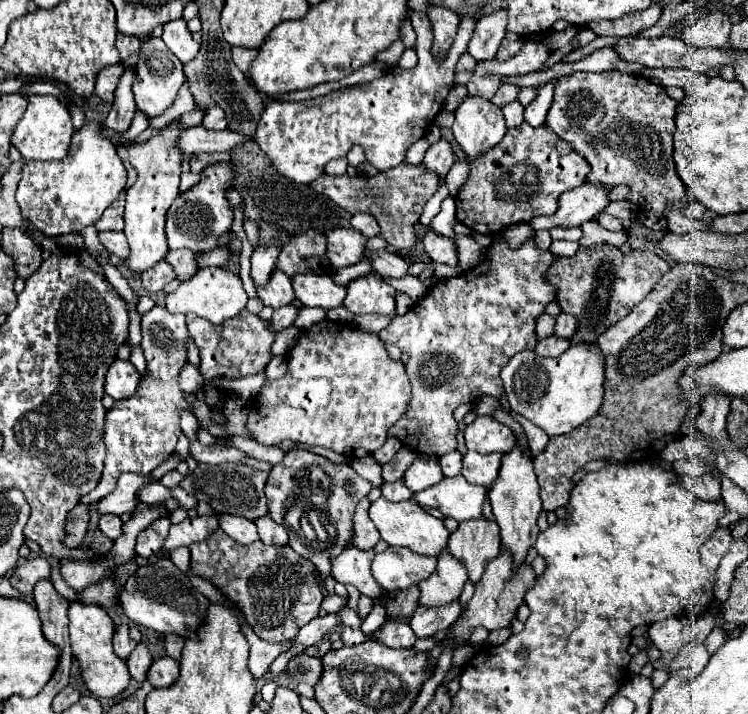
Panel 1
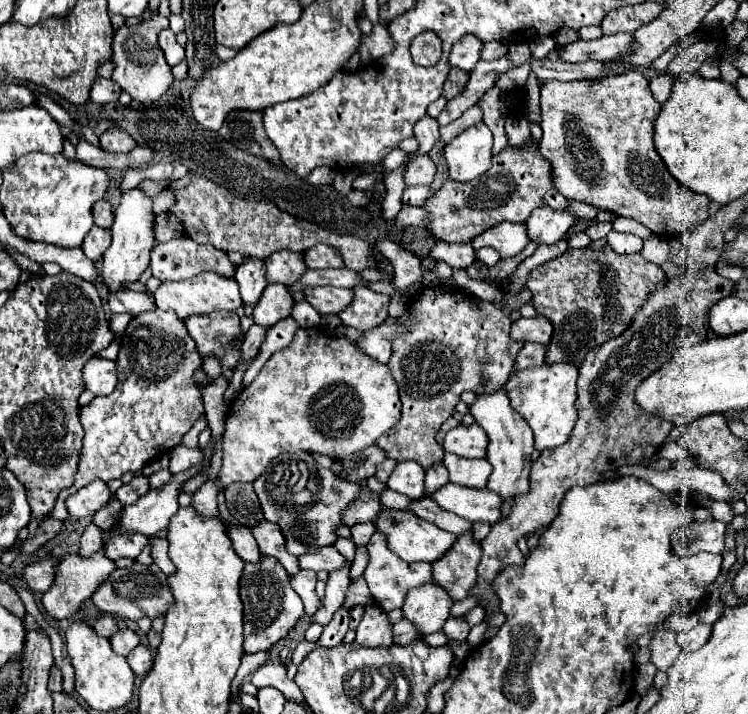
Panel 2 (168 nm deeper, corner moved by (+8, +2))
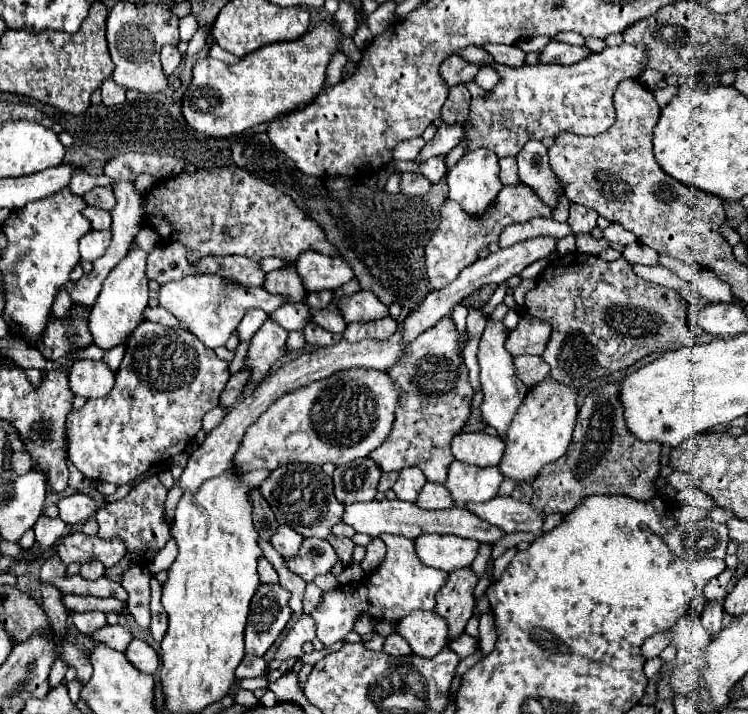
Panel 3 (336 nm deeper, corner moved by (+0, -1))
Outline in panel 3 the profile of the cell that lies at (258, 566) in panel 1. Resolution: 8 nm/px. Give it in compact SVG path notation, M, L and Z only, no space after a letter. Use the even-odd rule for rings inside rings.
M261 584L251 600L251 610L245 626L245 652L253 656L263 656L271 644L277 640L281 630L291 618L291 608L287 606L289 592L279 584Z

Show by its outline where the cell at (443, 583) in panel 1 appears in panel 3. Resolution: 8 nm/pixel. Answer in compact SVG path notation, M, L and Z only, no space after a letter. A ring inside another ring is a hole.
M411 612L397 622L395 632L405 638L411 652L421 658L433 658L447 644L447 626L435 612Z

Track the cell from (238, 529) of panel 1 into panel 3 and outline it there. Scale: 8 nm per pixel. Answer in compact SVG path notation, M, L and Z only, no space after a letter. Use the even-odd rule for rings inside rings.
M261 558L257 572L259 572L259 580L261 580L261 584L279 584L277 572L275 572L275 568L269 564L269 560Z

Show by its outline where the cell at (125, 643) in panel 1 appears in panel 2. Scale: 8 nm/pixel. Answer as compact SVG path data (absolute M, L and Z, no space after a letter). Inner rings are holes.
M111 615L101 617L101 619L93 625L93 629L95 629L97 635L101 635L101 637L113 637L113 633L119 631L119 627L117 627L117 619L113 619Z

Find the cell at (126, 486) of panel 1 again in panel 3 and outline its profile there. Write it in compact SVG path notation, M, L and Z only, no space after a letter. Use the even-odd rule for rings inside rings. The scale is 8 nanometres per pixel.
M73 494L67 498L59 500L59 518L67 524L67 526L75 526L85 522L87 518L95 516L95 500L87 494Z

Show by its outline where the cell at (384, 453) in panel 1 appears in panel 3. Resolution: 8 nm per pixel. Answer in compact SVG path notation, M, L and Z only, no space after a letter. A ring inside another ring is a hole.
M365 458L357 464L337 466L333 472L335 496L345 506L353 502L373 500L377 494L379 478L381 478L381 470L371 458Z

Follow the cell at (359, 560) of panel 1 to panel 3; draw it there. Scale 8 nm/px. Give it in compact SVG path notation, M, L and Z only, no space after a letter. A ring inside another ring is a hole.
M305 538L297 556L283 560L291 572L301 576L305 582L311 582L315 576L327 574L339 558L327 540Z

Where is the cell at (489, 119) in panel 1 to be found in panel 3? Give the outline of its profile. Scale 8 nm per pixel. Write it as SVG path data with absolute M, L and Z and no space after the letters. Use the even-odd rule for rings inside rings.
M485 148L469 152L449 172L447 186L449 186L449 198L453 202L457 202L471 218L481 218L481 214L485 214L493 206L497 194L503 188L503 184L499 180L499 160L497 160L495 152L489 152Z

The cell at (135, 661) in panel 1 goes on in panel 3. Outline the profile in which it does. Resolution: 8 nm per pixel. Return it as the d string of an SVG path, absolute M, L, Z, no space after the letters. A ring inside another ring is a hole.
M119 624L99 628L97 632L91 634L91 640L101 642L101 644L107 644L109 648L119 650L119 652L123 652L123 650L127 648L127 644L131 642L131 638L133 638L133 636L129 634L129 630L125 630L125 628L119 626Z

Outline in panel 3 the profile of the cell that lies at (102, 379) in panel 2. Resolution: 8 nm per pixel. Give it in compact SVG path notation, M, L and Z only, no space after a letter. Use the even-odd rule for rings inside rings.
M79 360L69 370L69 388L75 396L103 398L115 384L115 374L103 360Z

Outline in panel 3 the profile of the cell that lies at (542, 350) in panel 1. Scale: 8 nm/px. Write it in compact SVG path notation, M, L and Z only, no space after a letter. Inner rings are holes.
M517 356L515 358L515 370L517 370L517 378L527 384L529 388L533 388L537 382L545 380L549 376L549 366L545 364L545 360L541 356Z

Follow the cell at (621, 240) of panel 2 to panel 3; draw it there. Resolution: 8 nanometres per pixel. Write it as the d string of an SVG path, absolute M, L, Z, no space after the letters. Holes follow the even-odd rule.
M641 242L629 244L629 246L623 250L623 258L625 258L627 262L637 262L637 264L645 264L645 266L655 266L655 264L659 264L659 254L653 252L653 248L641 244Z

